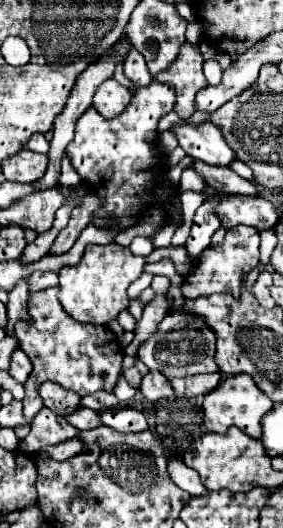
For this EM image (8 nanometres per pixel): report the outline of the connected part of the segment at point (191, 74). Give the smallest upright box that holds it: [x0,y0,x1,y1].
[156,43,208,119]

